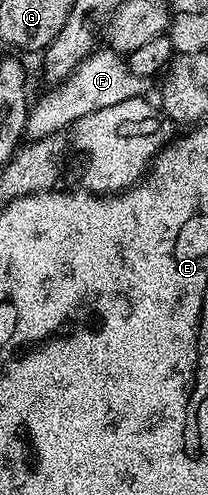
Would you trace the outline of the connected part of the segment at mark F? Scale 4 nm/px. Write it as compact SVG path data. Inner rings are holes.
M104 45L90 52L80 64L62 82L47 88L48 92L40 100L33 102L28 109L26 135L29 140L50 137L67 132L73 125L83 121L87 115L99 115L109 105L119 105L121 101L130 101L147 96L149 80L130 73L127 58L121 52Z

